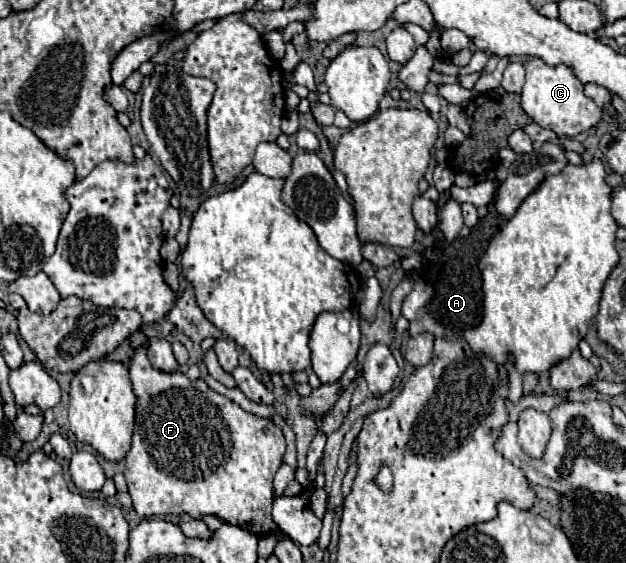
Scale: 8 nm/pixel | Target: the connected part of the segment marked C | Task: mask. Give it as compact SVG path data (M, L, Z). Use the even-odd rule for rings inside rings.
M533 57L527 65L527 77L521 91L521 107L523 111L545 129L555 131L557 135L569 135L575 137L583 131L589 131L599 119L601 109L583 93L583 83L567 69L567 65L547 65L543 59Z

